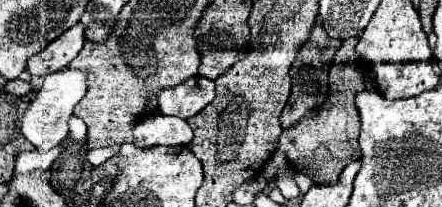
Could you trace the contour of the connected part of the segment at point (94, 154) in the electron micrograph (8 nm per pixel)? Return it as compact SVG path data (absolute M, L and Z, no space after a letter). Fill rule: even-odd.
M107 146L101 150L87 150L87 162L91 162L93 166L99 166L99 162L103 162L105 158L109 158L109 154L113 154L115 146Z

